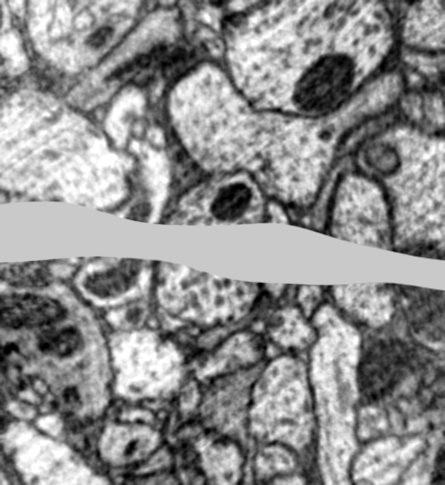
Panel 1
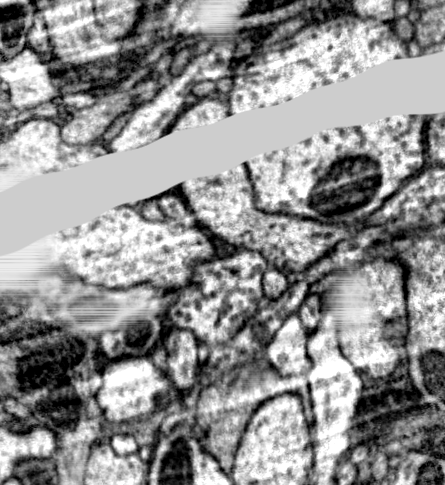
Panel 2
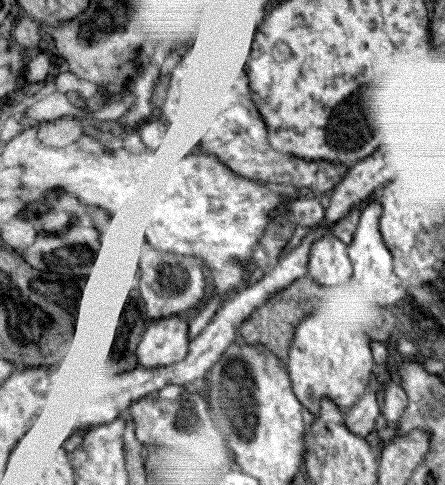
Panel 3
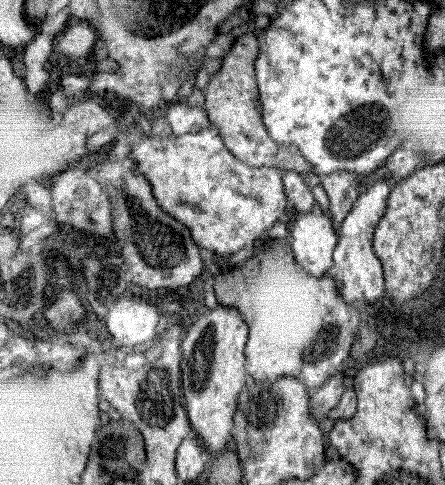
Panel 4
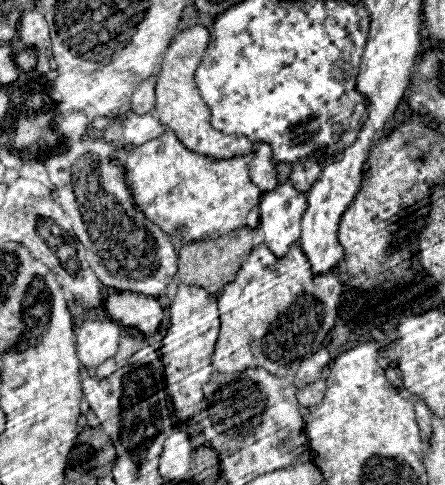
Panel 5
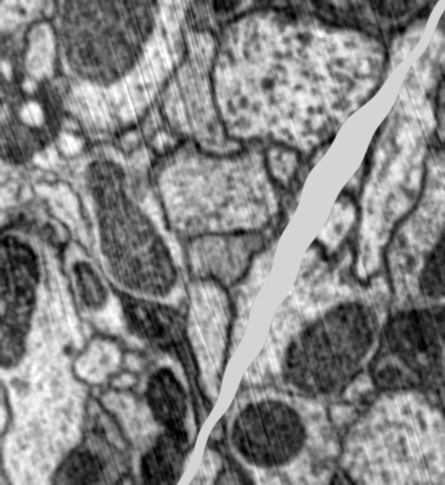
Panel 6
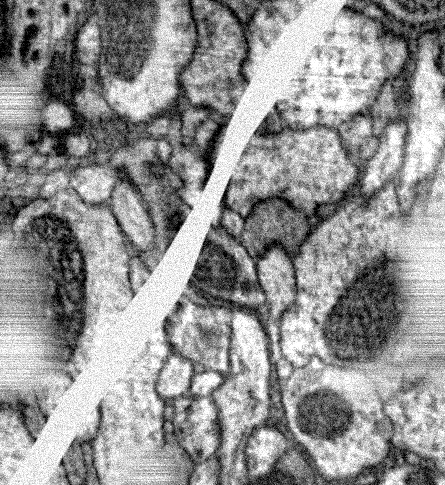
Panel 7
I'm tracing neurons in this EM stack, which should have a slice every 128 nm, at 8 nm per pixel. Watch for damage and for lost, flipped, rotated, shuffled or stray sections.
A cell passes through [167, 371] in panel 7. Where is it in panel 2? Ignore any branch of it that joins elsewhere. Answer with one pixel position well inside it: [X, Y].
[130, 385]

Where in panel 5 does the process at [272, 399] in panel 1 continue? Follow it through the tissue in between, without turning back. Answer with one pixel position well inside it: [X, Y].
[256, 310]

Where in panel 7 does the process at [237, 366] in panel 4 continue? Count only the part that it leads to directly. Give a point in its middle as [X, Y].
[276, 272]

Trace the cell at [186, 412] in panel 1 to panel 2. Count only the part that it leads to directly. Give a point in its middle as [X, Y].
[182, 346]

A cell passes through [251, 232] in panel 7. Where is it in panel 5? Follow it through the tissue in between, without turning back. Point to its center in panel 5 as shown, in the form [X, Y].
[212, 263]

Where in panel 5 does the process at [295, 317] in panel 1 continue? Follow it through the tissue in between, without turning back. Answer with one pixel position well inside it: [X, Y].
[281, 210]

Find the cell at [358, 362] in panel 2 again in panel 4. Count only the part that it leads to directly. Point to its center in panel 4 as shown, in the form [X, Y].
[408, 242]

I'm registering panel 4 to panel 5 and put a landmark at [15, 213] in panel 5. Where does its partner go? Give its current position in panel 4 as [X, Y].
[56, 196]

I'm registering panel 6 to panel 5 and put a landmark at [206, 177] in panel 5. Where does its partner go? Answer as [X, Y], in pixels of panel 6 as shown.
[217, 191]

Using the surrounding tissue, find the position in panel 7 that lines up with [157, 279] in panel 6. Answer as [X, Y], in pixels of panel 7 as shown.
[230, 283]

